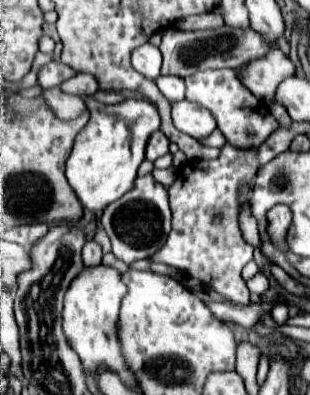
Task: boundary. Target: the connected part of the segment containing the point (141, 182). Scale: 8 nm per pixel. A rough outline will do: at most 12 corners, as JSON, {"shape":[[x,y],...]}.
{"shape":[[152,175],[106,207],[102,227],[124,263],[154,255],[170,233]]}

